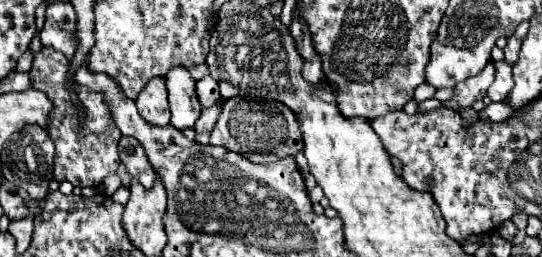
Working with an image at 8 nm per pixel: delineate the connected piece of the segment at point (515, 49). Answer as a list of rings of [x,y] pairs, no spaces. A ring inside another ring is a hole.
[[[511,36],[509,40],[507,40],[507,46],[503,48],[503,52],[505,52],[505,62],[509,62],[511,66],[517,62],[517,58],[519,58],[519,48],[521,48],[521,40],[517,40],[515,36]]]

